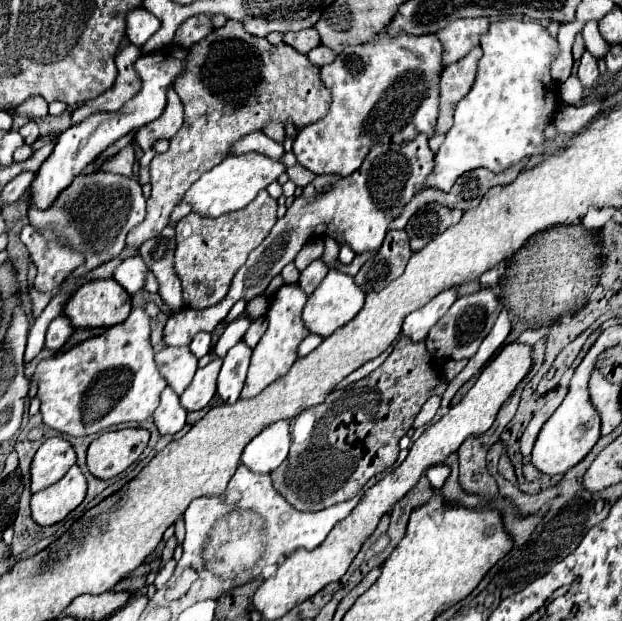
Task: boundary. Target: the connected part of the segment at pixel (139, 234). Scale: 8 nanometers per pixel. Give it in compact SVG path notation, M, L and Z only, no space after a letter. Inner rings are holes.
M228 20L226 26L210 32L204 40L190 48L188 62L190 64L186 64L184 74L178 76L178 80L174 80L174 90L178 92L184 104L184 124L178 130L178 134L170 140L168 152L158 154L150 162L152 196L148 198L148 214L146 220L132 228L132 232L128 234L128 246L140 246L148 238L158 236L158 232L164 226L168 226L168 216L178 204L178 196L182 196L182 192L186 192L186 188L194 184L198 176L202 176L202 172L208 172L210 168L214 168L214 164L220 164L226 158L228 148L236 140L250 134L252 130L262 130L272 120L292 120L296 128L304 128L326 116L330 108L330 92L320 80L320 68L316 64L310 64L306 54L300 54L284 42L270 44L266 38L248 34L242 22Z

